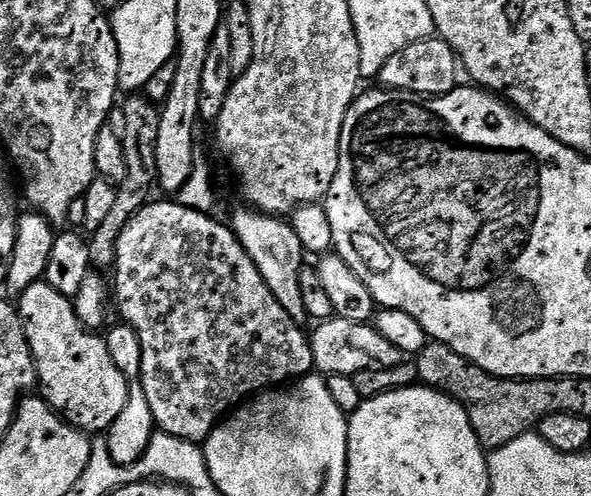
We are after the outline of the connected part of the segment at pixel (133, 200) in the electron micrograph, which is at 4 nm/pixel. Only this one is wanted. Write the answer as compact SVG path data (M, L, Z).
M132 94L127 97L128 101L122 104L126 120L126 138L124 139L124 157L126 158L126 178L116 185L116 197L114 207L110 209L108 217L98 226L98 230L90 233L88 245L90 246L90 262L97 273L104 274L108 268L111 269L116 263L116 247L122 230L153 199L152 187L158 184L158 171L156 172L156 160L158 164L158 153L160 148L160 108L157 107L147 95Z

